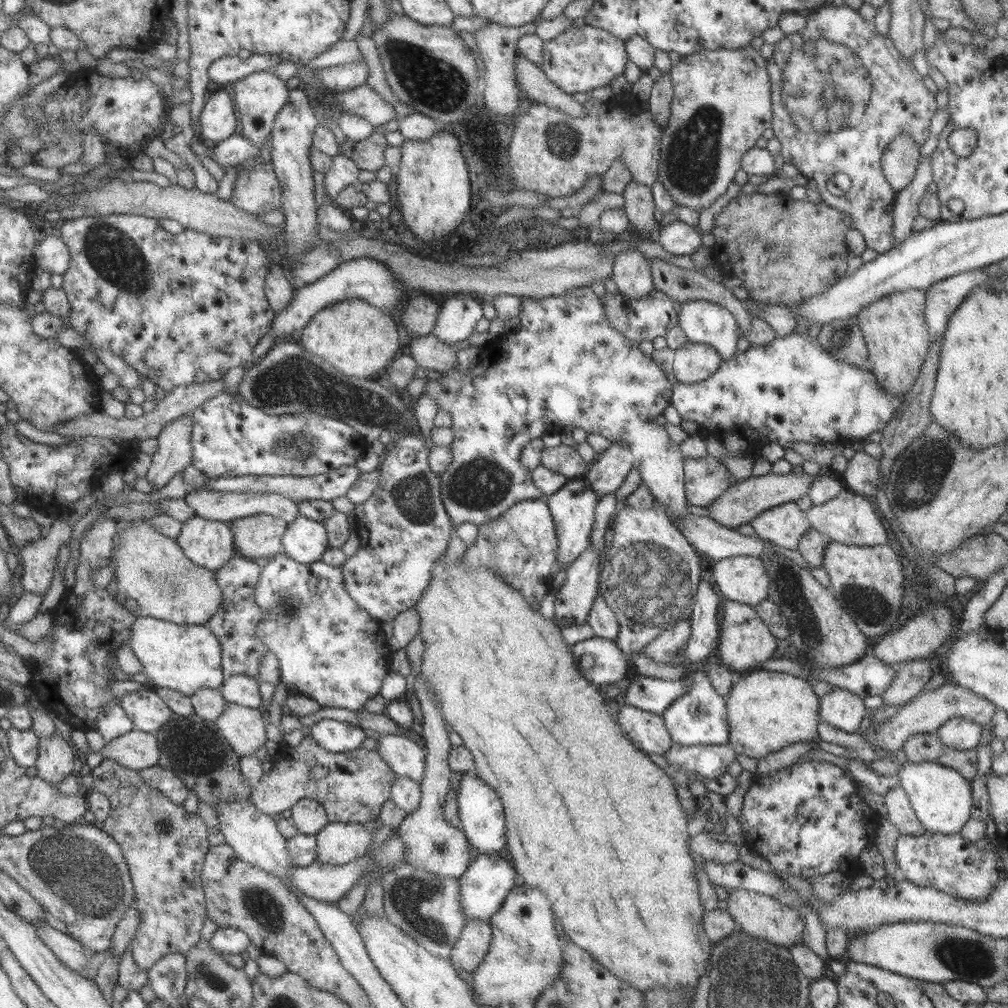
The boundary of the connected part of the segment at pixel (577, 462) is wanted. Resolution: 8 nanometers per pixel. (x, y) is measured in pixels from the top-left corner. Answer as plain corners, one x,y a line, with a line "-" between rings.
560,443
555,447
545,447
540,452
540,461
547,470
552,470
567,478
584,477
588,463
584,463
574,446

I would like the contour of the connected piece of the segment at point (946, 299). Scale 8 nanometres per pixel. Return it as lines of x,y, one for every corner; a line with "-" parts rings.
982,267
955,274
929,286
924,292
923,322
930,336
930,344
942,336
949,317
955,313
959,303
963,302
975,287
1001,291
999,276
1000,274
994,273
992,278
987,278

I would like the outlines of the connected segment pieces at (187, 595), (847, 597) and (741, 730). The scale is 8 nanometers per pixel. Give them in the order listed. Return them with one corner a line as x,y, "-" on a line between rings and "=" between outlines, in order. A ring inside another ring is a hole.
137,518
133,522
125,522
125,527
116,533
112,556
108,558
108,562
111,558
115,559
113,580
116,582
118,597
122,601
129,598
135,600
143,617
175,624
203,625
215,614
222,601
221,589
215,582
214,571
193,564
184,555
175,539
154,530
149,520
=
830,541
823,551
821,567
830,580
832,595
866,637
891,629
900,614
904,569
897,557
887,543
855,546
=
761,668
737,676
726,698
727,746
737,755
753,759
799,742
817,742
819,701
812,686
785,672

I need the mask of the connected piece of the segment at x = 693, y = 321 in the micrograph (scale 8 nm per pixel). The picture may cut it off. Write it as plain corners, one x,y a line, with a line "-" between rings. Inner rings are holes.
699,300
681,303
680,306
678,325
687,341
712,346
722,362
736,353
740,328
724,307

